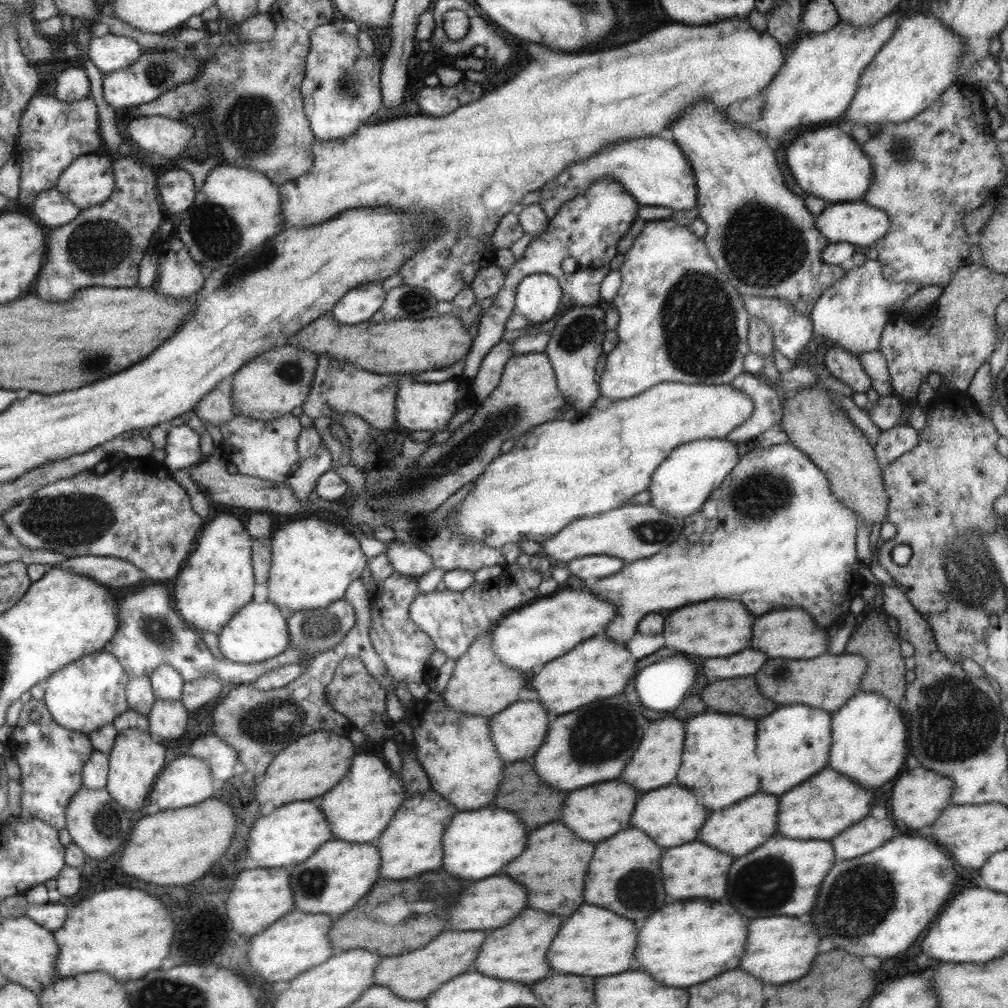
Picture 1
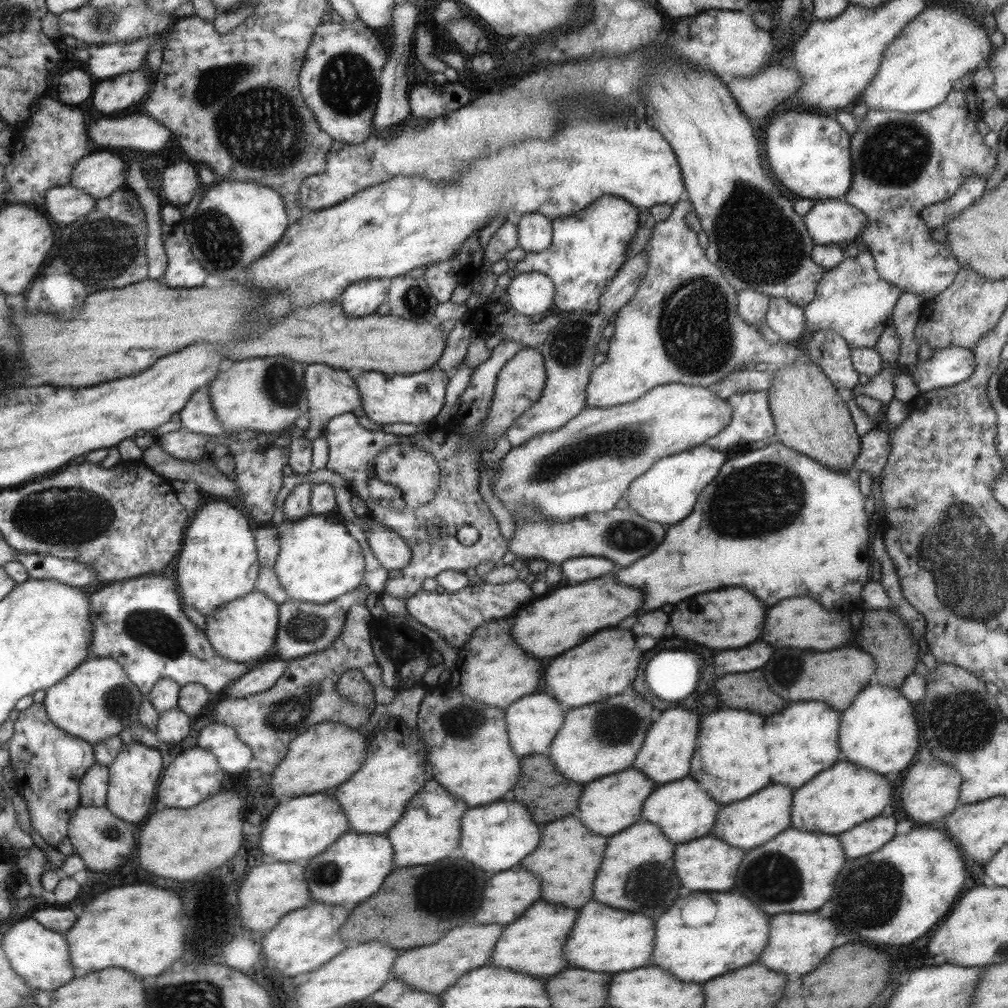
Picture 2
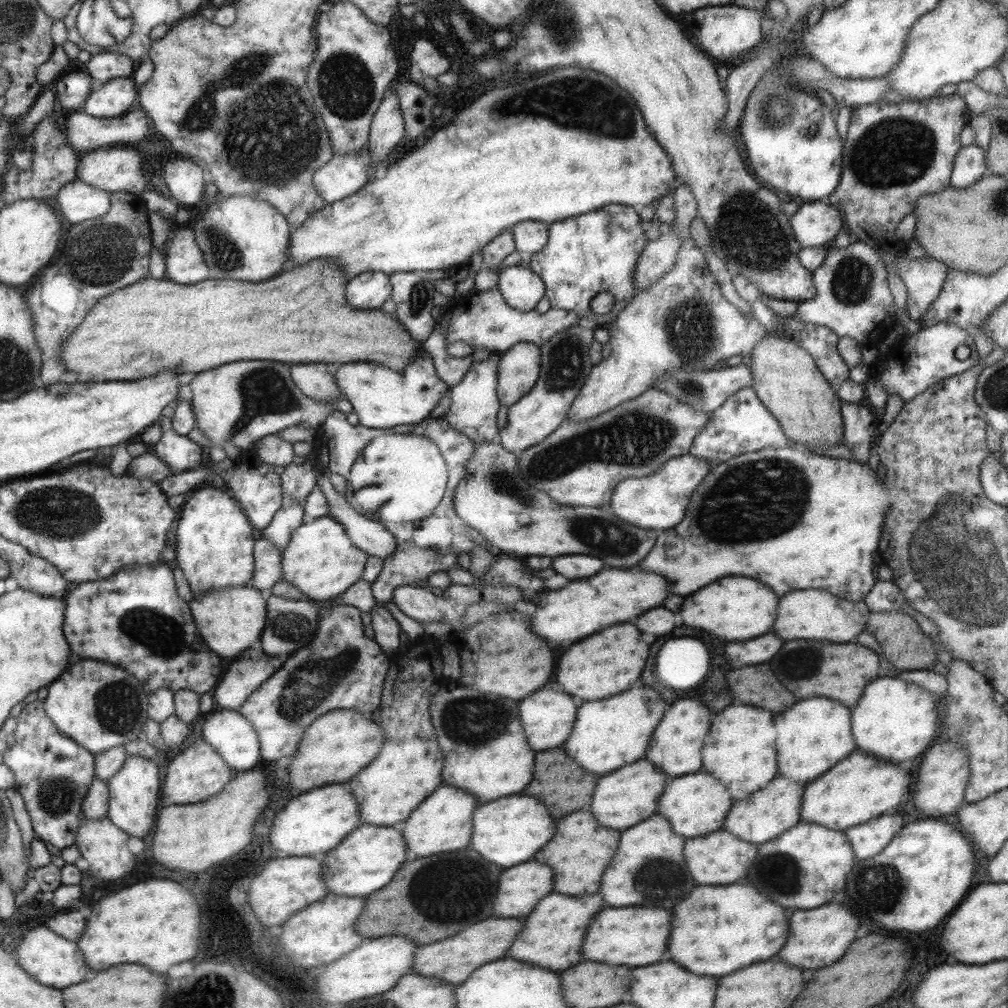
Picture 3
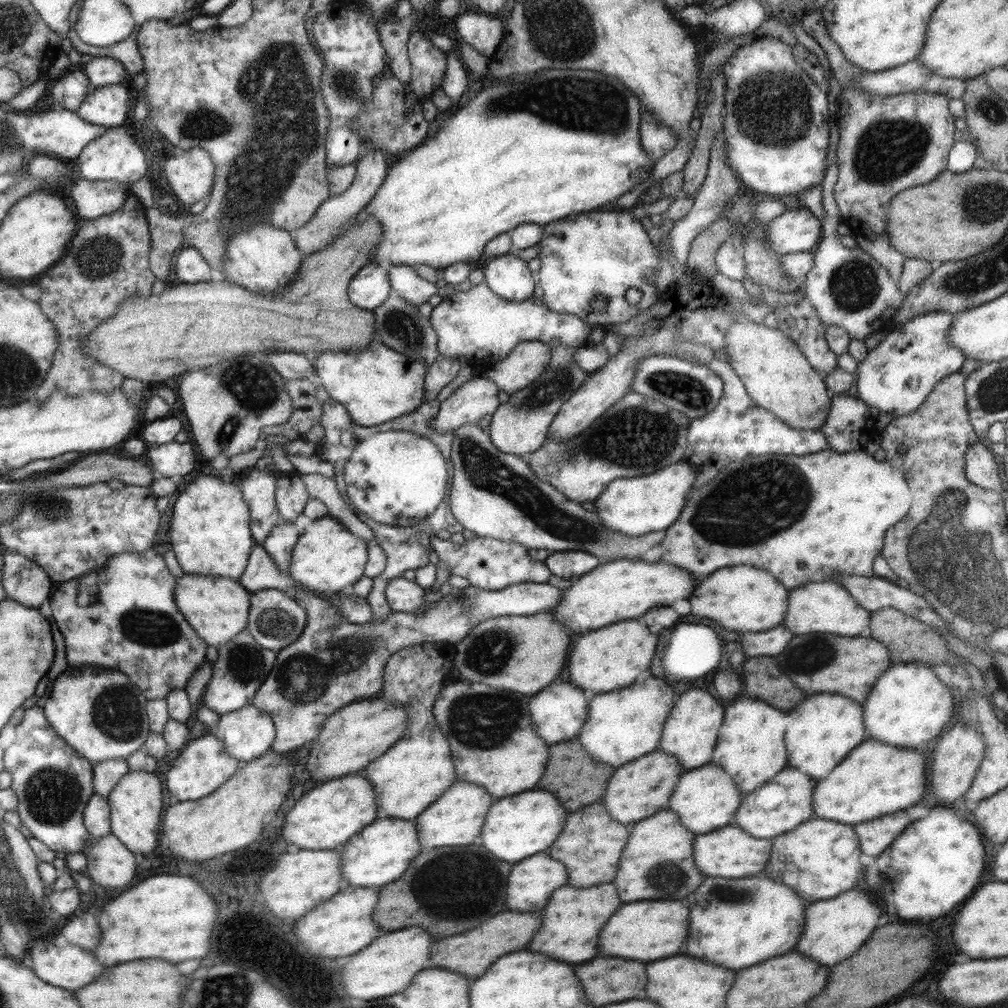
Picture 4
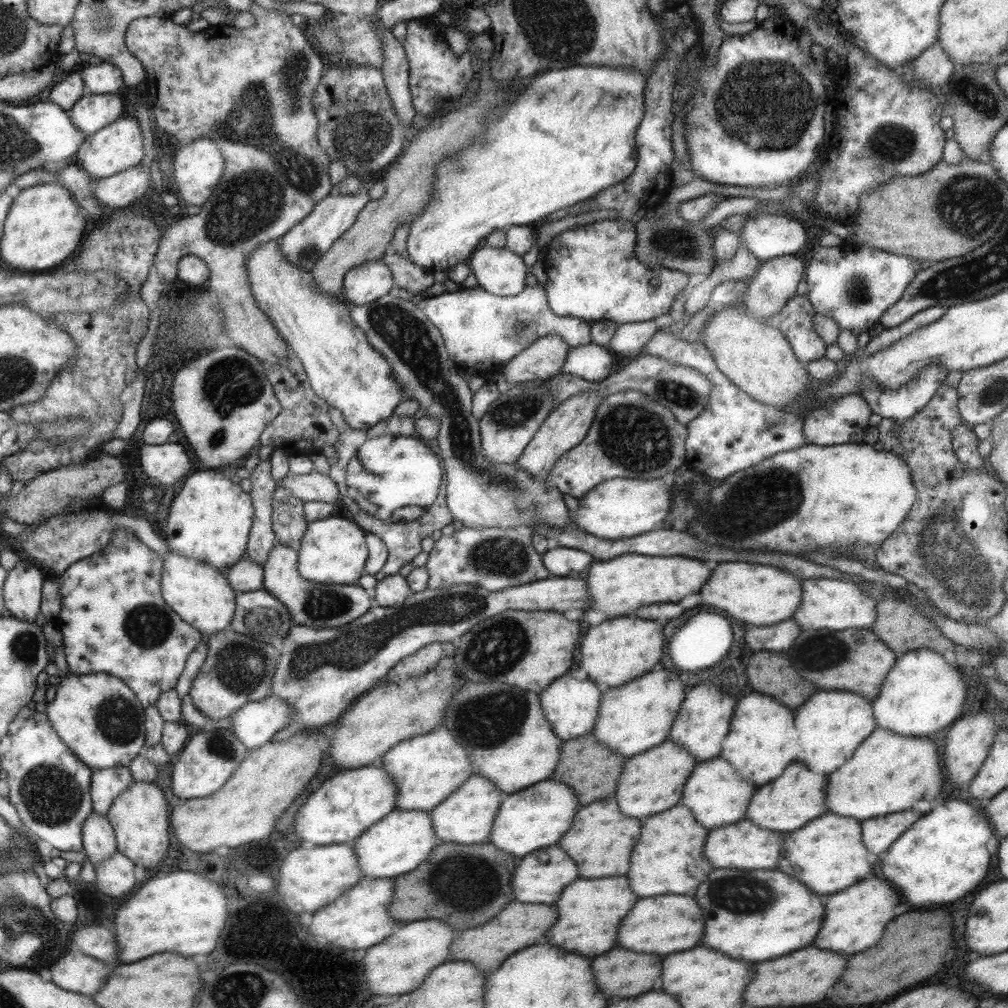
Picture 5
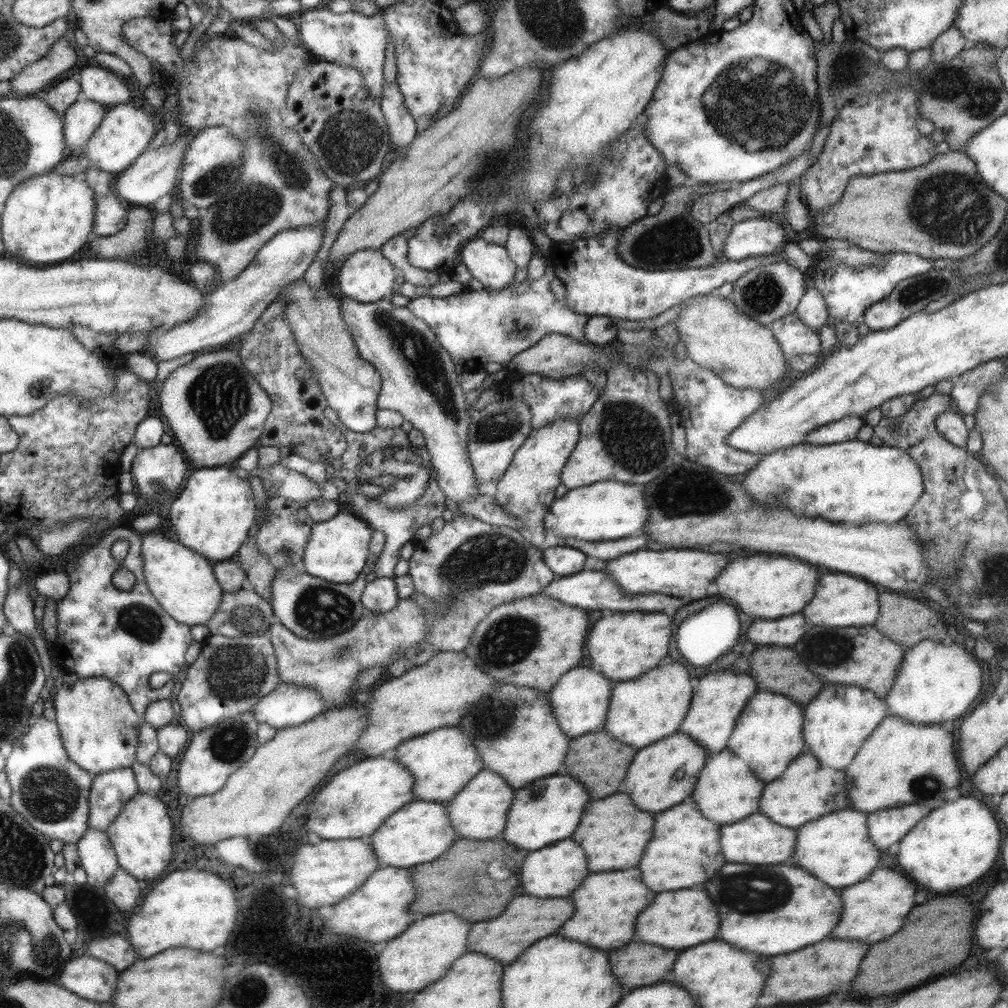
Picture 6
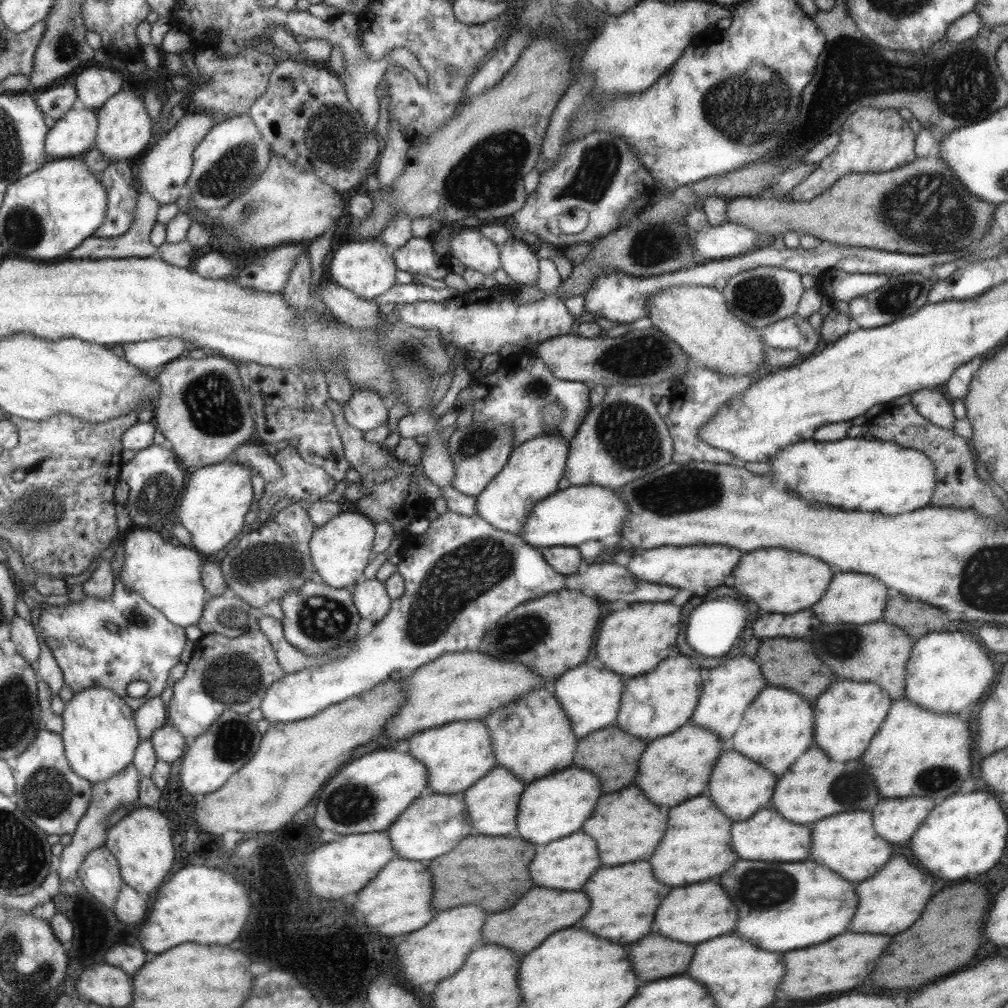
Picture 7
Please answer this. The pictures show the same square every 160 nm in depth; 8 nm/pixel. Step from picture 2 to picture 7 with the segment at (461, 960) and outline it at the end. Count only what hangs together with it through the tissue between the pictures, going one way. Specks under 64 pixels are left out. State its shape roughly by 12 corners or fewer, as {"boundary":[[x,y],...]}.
{"boundary":[[531,888],[482,926],[483,943],[531,952],[589,908],[581,890]]}

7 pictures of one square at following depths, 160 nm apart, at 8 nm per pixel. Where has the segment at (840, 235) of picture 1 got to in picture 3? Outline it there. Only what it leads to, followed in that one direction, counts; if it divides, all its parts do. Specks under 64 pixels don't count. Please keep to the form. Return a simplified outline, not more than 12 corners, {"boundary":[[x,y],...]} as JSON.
{"boundary":[[826,200],[798,206],[789,225],[803,248],[827,246],[845,228]]}

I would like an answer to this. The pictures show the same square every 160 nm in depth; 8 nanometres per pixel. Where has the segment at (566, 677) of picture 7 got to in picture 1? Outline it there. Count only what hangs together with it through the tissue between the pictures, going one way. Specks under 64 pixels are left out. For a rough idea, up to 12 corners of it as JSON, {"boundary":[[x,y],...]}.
{"boundary":[[513,702],[490,717],[499,758],[530,761],[543,744],[548,710]]}

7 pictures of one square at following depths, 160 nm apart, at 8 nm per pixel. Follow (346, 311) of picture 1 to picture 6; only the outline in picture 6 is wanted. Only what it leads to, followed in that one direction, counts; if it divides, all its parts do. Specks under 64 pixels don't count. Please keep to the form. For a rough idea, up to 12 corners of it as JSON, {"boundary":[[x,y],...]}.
{"boundary":[[380,249],[338,266],[340,291],[357,302],[391,296],[394,266]]}

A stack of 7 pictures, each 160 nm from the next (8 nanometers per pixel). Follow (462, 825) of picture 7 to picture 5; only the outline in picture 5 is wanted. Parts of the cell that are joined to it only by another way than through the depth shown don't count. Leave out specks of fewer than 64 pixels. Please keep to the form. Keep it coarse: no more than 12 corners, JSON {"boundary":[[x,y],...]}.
{"boundary":[[395,808],[352,850],[362,876],[416,870],[436,841],[429,812]]}

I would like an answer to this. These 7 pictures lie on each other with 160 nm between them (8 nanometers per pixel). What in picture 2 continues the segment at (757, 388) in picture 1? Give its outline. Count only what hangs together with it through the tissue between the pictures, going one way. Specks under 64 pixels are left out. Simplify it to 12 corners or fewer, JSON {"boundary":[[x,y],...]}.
{"boundary":[[765,391],[736,392],[723,430],[702,444],[727,448],[774,436]]}

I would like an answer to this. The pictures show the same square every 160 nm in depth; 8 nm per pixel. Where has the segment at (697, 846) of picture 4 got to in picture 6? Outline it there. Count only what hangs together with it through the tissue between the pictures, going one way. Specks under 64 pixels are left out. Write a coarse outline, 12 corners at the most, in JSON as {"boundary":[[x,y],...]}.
{"boundary":[[750,814],[720,825],[727,862],[785,865],[796,829]]}

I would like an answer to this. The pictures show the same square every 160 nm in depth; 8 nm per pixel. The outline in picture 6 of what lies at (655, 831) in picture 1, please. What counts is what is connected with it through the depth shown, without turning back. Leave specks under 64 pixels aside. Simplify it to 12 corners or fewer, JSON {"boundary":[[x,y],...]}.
{"boundary":[[726,748],[691,798],[720,825],[757,813],[765,784]]}

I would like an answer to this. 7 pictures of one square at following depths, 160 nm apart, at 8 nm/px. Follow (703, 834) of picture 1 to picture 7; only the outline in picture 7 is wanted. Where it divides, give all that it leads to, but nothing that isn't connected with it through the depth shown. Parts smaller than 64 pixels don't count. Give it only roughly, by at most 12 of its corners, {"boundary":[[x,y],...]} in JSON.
{"boundary":[[813,744],[777,780],[769,806],[811,826],[871,811],[879,796],[861,758]]}

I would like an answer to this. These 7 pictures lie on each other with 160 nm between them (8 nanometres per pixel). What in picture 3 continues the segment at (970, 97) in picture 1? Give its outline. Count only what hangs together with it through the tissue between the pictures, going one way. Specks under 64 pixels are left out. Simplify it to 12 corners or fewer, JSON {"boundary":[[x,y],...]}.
{"boundary":[[954,94],[851,106],[845,228],[891,263],[919,322],[948,266],[905,257],[916,198],[949,182]]}

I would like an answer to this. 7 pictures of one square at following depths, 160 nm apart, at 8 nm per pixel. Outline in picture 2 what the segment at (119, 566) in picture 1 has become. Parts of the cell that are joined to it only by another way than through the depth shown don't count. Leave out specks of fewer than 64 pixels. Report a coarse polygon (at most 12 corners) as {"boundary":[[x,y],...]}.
{"boundary":[[15,550],[29,579],[84,588],[98,583],[76,560]]}

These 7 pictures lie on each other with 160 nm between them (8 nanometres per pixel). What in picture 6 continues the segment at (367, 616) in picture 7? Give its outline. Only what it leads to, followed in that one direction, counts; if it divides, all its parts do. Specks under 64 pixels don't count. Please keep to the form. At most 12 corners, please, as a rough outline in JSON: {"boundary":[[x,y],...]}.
{"boundary":[[391,578],[367,582],[361,604],[370,612],[389,612],[397,606]]}

